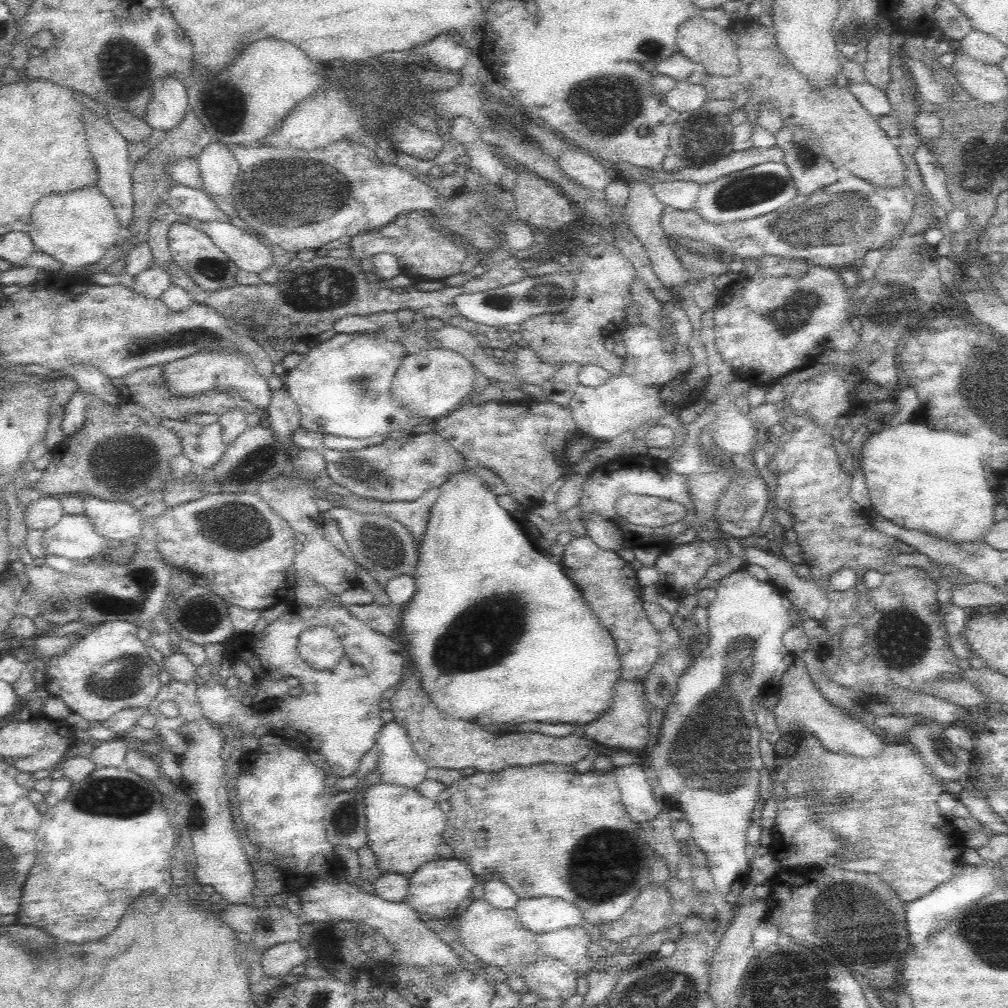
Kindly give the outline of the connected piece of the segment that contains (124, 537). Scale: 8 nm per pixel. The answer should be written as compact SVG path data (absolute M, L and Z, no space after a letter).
M91 496L83 497L84 516L92 521L96 533L106 540L127 542L135 540L142 531L142 517L132 503L112 501Z

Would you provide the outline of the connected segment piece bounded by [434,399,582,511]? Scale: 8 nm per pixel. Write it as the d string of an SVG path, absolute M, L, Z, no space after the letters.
M467 399L456 410L441 416L435 422L434 431L440 433L468 462L481 464L494 470L508 487L507 494L518 504L518 511L536 507L543 500L544 489L552 486L560 469L564 454L566 438L572 434L582 435L576 428L569 405L559 405L544 400L538 402L521 400L506 403L503 400L488 403L472 403Z

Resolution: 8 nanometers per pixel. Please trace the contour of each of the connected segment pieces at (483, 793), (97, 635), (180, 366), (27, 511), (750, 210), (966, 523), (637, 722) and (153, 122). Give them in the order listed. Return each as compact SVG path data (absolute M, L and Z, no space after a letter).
M545 763L532 766L508 766L508 770L502 772L494 772L488 774L485 772L474 772L472 776L462 778L453 785L446 786L451 793L447 799L452 806L452 812L448 812L448 826L444 832L444 840L446 844L452 848L454 858L467 862L470 869L478 881L486 882L486 880L502 880L518 894L518 898L538 898L540 896L560 898L566 902L574 902L574 905L582 911L582 922L588 926L600 926L618 920L626 910L628 910L637 894L645 887L651 884L651 869L655 863L656 856L652 856L653 850L648 850L648 862L646 862L646 848L644 844L638 844L640 838L636 834L637 824L626 814L626 809L620 800L620 790L616 784L614 774L610 774L610 770L606 770L606 774L600 774L596 770L590 772L576 772L574 766L564 766L552 764L552 766L544 766Z
M126 620L104 622L90 634L84 634L66 654L46 659L44 685L50 695L59 696L68 705L72 713L80 714L94 725L100 725L112 714L123 708L137 708L142 712L156 698L162 688L158 674L163 669L161 663L155 663L148 655L147 647L136 636L138 628Z
M200 352L174 362L162 365L165 386L175 396L194 398L208 390L218 389L227 392L229 396L240 396L250 402L263 413L271 402L274 391L270 389L268 381L257 370L254 361L240 352Z
M42 496L34 500L28 507L23 507L23 520L28 529L46 530L52 528L60 520L64 509L58 496Z
M765 162L700 185L695 210L710 222L732 222L766 214L792 200L798 190L783 162Z
M910 420L903 422L902 424L885 424L880 423L880 427L874 427L869 435L865 438L863 446L861 447L862 461L860 462L860 468L858 471L862 472L864 476L864 484L869 492L869 499L871 505L876 513L880 514L884 518L894 522L898 526L904 528L913 528L914 530L925 530L932 536L938 538L947 538L947 540L953 540L954 542L972 542L972 540L980 540L984 536L984 532L994 524L994 508L1000 502L1000 499L995 497L994 490L990 488L986 478L984 478L984 466L982 466L982 450L978 450L978 442L970 436L962 436L962 434L954 434L950 430L930 430L926 423L920 424Z
M620 677L614 687L612 706L609 706L608 710L605 710L605 713L600 715L598 720L584 725L584 734L588 738L604 744L604 746L636 752L636 750L640 750L640 748L644 748L648 744L649 737L651 736L649 721L652 709L643 683Z
M165 76L153 84L152 98L143 120L153 130L174 130L188 112L187 81Z

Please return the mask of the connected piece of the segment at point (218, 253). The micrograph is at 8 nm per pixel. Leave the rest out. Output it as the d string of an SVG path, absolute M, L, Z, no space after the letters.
M182 219L170 226L168 239L173 262L180 267L200 288L208 291L222 290L234 286L238 281L239 268L236 263L214 245L212 239L200 227L194 227Z

